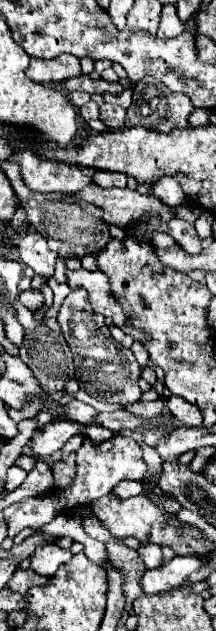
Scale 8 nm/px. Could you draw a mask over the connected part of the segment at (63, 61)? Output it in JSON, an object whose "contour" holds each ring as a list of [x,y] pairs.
{"contour":[[[61,54],[51,60],[35,60],[31,58],[31,64],[27,68],[27,78],[39,82],[39,84],[53,84],[61,82],[65,78],[73,78],[81,74],[79,58],[71,54]]]}

